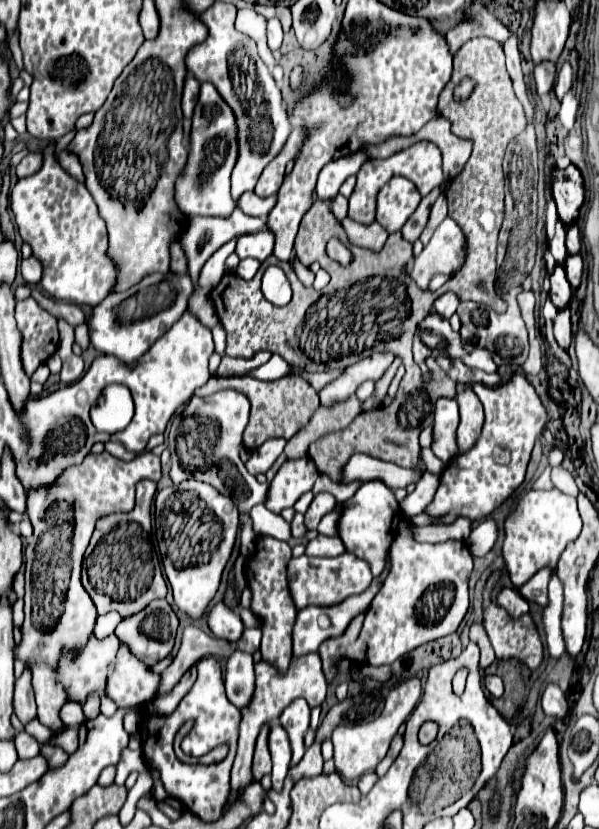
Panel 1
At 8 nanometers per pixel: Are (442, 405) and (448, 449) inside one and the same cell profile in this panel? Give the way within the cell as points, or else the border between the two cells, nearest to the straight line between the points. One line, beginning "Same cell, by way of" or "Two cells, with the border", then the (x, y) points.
Same cell, by way of (439, 412), (446, 432)

